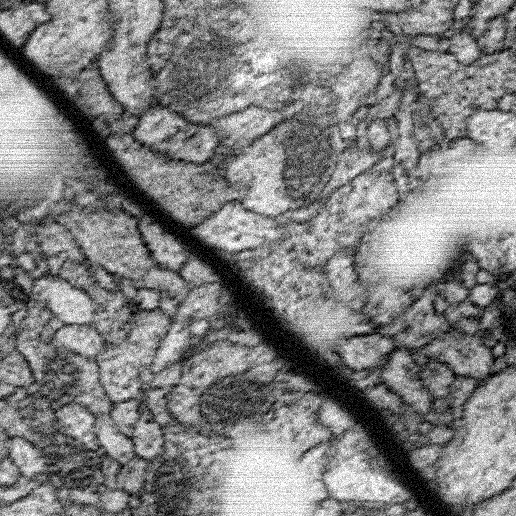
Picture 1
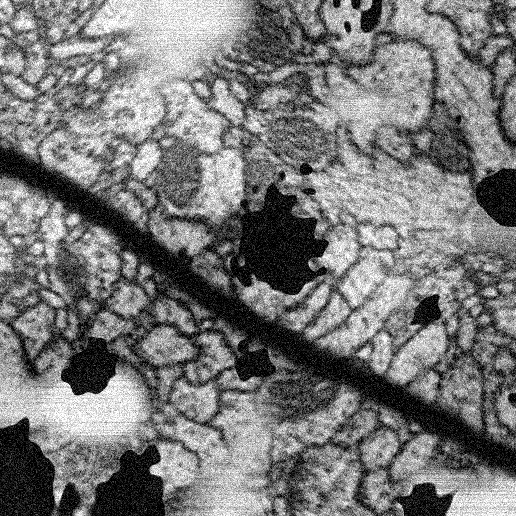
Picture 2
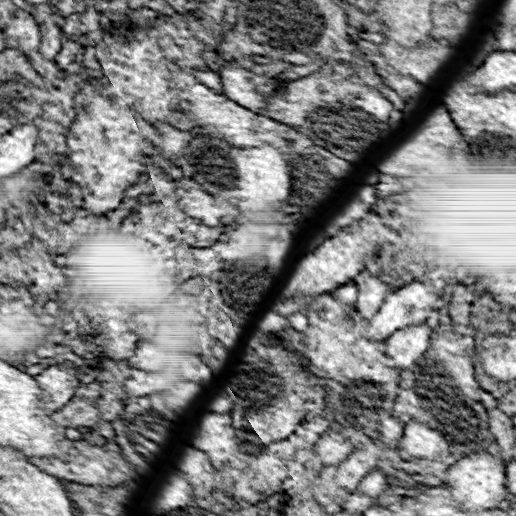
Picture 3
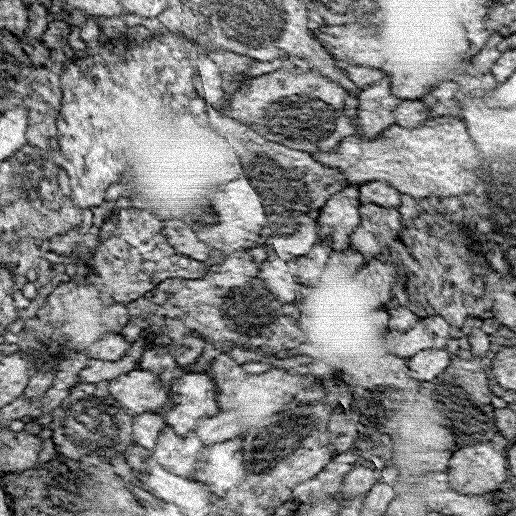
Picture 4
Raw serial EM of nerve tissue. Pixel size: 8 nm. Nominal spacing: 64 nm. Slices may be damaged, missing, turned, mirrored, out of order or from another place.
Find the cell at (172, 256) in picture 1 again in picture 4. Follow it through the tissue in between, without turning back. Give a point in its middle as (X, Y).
(376, 224)

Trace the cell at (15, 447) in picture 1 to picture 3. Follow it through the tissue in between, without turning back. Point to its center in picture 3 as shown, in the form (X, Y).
(478, 483)

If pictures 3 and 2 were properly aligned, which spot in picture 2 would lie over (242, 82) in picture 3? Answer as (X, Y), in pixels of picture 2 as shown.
(226, 89)

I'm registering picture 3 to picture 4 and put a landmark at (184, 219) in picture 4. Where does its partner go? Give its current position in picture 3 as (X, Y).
(198, 179)

